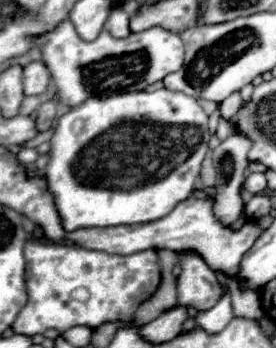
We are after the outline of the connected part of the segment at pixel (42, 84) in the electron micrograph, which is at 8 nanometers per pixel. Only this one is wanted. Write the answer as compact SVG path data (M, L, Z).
M32 61L30 65L26 65L22 83L24 83L24 95L42 95L42 93L46 93L48 85L50 85L50 75L48 75L48 69L44 67L44 63Z

